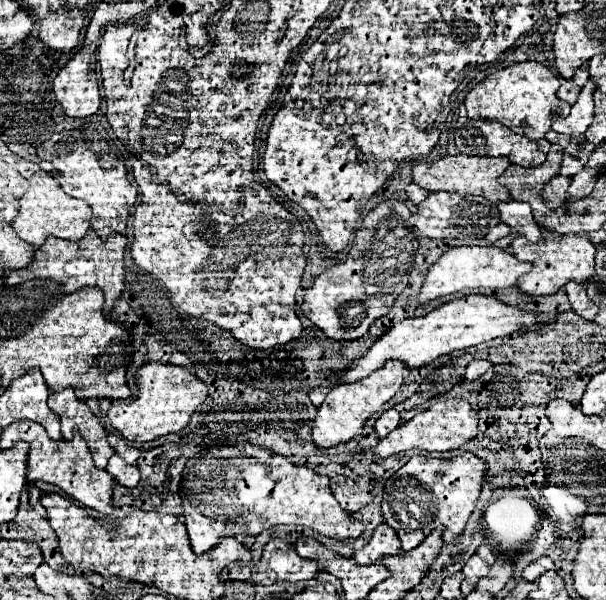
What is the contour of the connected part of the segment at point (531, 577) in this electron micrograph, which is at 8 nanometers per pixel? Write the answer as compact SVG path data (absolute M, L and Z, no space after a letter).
M543 556L543 558L535 560L533 564L529 564L529 566L523 570L523 580L527 580L527 582L535 582L543 572L553 570L553 568L555 568L553 560L547 558L547 556Z

